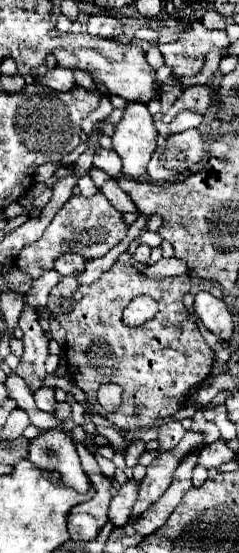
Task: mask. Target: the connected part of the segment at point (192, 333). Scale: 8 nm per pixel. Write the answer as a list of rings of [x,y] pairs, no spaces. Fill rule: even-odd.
[[[122,252],[112,268],[102,272],[90,286],[78,284],[78,274],[70,274],[62,276],[58,286],[52,288],[48,310],[68,334],[66,360],[72,380],[86,392],[90,404],[96,404],[96,392],[102,384],[114,382],[124,390],[120,408],[112,414],[102,414],[116,428],[130,432],[150,430],[156,420],[174,416],[186,402],[190,390],[208,378],[216,352],[212,352],[194,320],[184,310],[182,298],[188,292],[188,274],[168,280],[150,278],[132,266],[132,256],[128,252]],[[74,292],[82,292],[82,298],[76,300]],[[140,294],[158,300],[160,310],[148,322],[148,328],[130,330],[122,324],[122,310]],[[64,300],[72,304],[70,312],[62,308]]]

